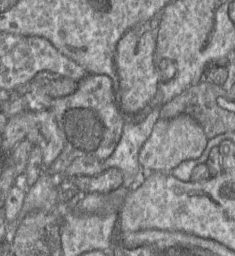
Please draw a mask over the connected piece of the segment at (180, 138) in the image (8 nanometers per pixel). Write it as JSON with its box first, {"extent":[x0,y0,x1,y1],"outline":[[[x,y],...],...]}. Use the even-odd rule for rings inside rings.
{"extent":[138,114,208,173],"outline":[[[180,114],[171,119],[159,118],[138,154],[138,162],[147,173],[170,173],[180,163],[199,158],[208,138],[201,125],[191,116]]]}

